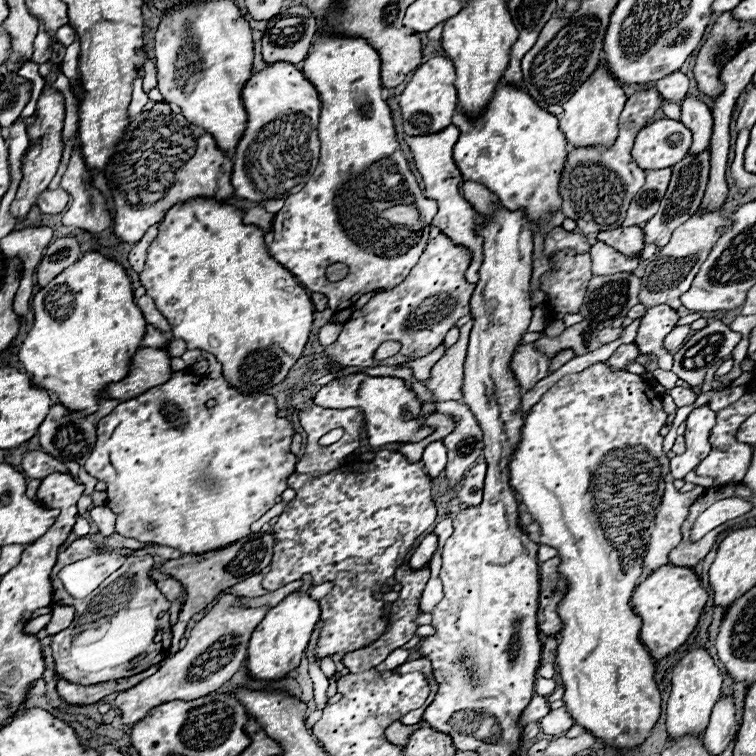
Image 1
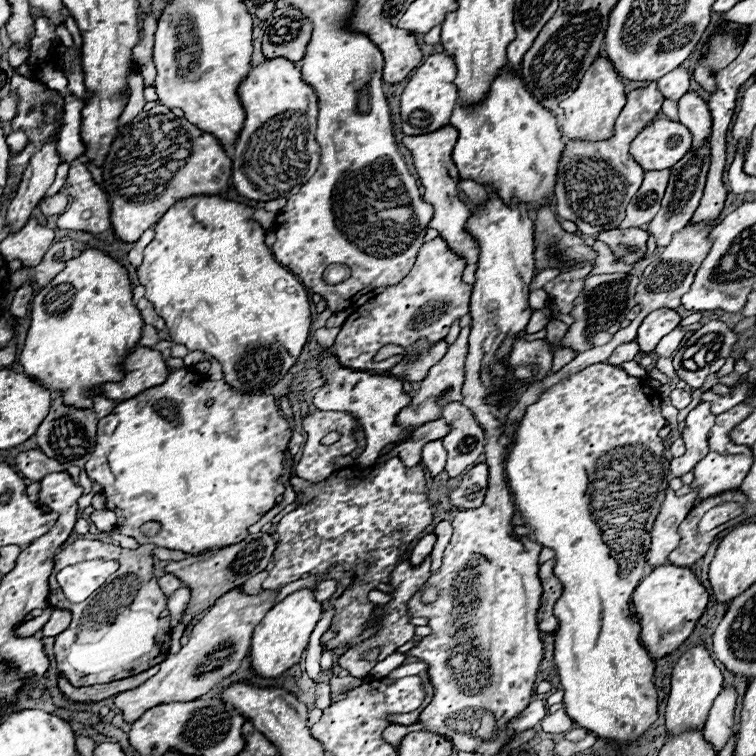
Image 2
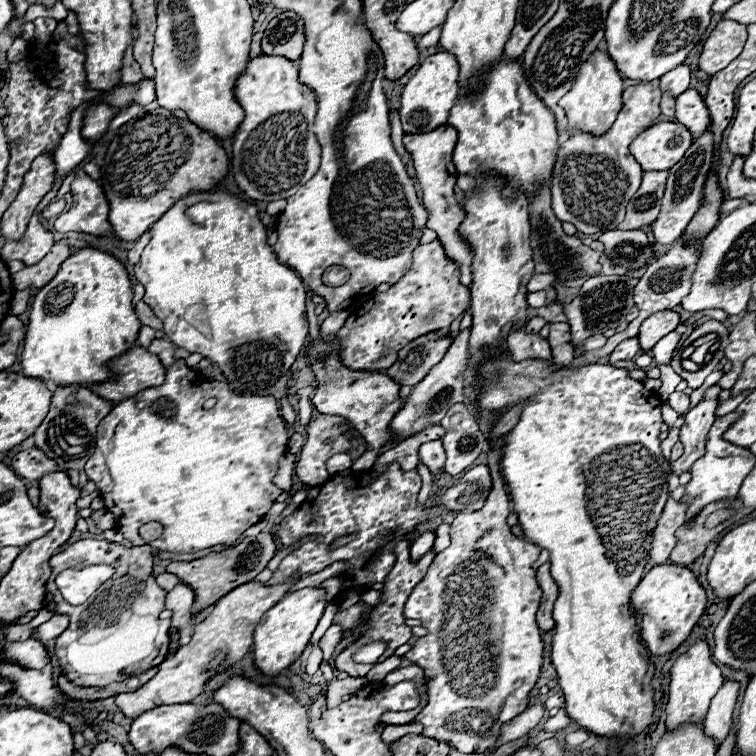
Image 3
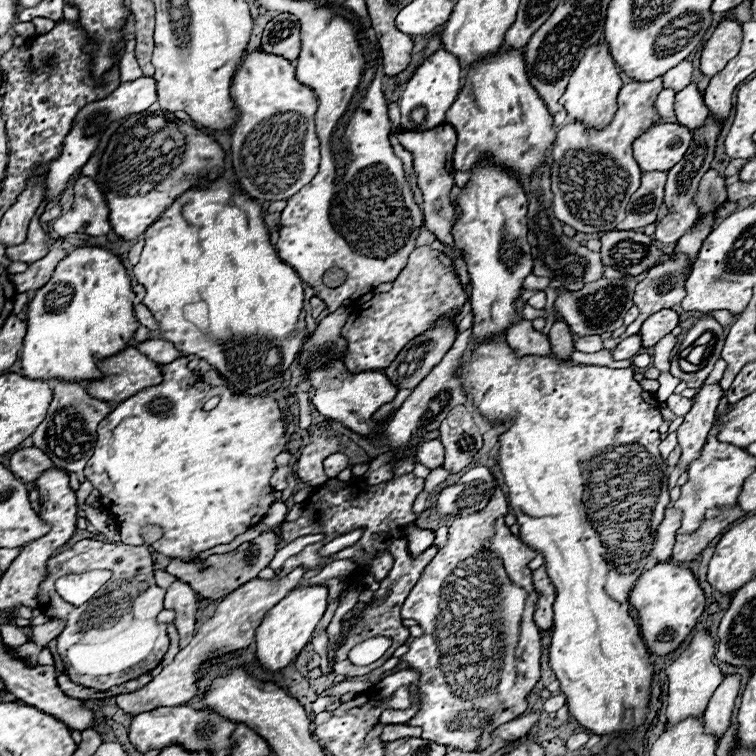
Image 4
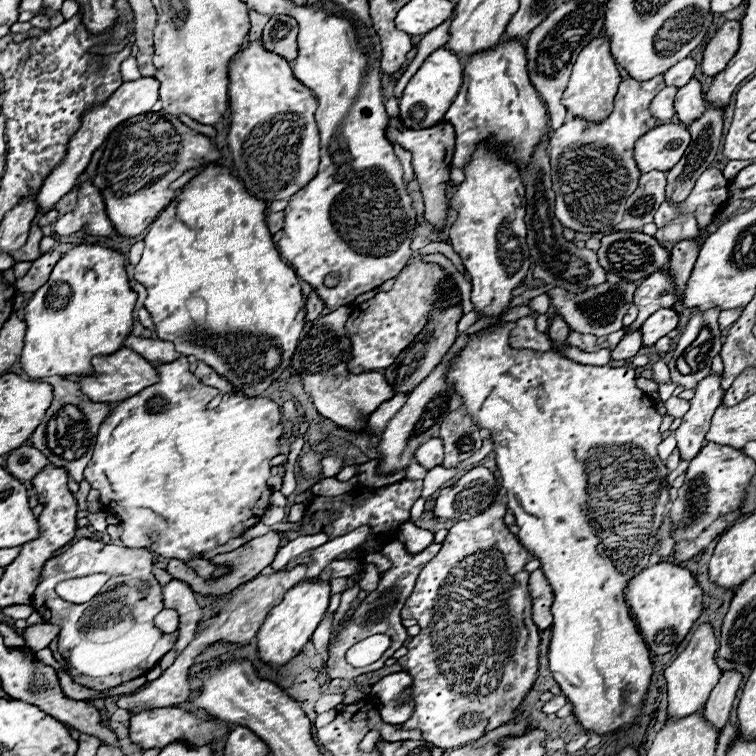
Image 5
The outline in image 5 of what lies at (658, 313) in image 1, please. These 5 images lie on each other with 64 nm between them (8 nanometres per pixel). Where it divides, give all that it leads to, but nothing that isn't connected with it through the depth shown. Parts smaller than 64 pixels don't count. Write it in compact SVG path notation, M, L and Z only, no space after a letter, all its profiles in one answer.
M672 308L656 310L640 328L640 332L644 336L644 346L656 344L656 340L666 336L676 326L678 326L678 314Z

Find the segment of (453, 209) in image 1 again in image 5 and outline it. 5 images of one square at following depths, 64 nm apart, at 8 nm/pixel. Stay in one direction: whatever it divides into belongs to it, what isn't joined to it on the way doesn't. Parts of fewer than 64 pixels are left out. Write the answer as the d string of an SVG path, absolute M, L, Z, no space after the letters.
M390 118L388 126L386 126L386 138L394 144L400 144L404 150L408 150L412 154L412 168L416 172L416 178L418 178L422 194L424 194L424 206L426 206L424 218L436 230L440 230L444 226L446 212L448 212L448 200L446 200L444 190L448 188L448 182L450 182L448 174L450 174L450 162L452 162L452 154L454 154L454 128L448 122L438 122L434 128L412 130L412 128L406 128L400 122L400 118Z

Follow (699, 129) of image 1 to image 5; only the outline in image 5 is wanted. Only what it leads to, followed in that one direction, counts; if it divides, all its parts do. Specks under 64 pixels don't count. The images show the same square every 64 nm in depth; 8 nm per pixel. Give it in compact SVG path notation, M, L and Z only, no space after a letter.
M692 78L686 86L678 88L674 108L682 124L688 124L692 122L692 118L698 118L704 112L704 106L706 100L702 94L702 84L696 78Z

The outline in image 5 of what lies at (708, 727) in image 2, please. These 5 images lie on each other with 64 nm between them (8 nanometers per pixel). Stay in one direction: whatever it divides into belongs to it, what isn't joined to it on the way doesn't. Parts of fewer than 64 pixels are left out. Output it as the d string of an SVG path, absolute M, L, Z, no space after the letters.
M736 670L722 672L718 684L710 692L710 698L704 706L704 718L708 718L708 722L712 722L712 726L716 726L716 730L722 730L722 726L726 724L730 710L732 710L732 702L740 688L740 682L742 682L740 672L736 672Z

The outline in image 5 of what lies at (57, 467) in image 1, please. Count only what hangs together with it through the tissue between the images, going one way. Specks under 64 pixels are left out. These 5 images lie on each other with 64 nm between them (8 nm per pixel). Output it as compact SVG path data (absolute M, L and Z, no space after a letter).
M20 446L10 452L6 460L6 470L18 480L32 480L38 474L38 470L46 468L48 464L50 464L48 458L44 458L40 450L30 446Z

